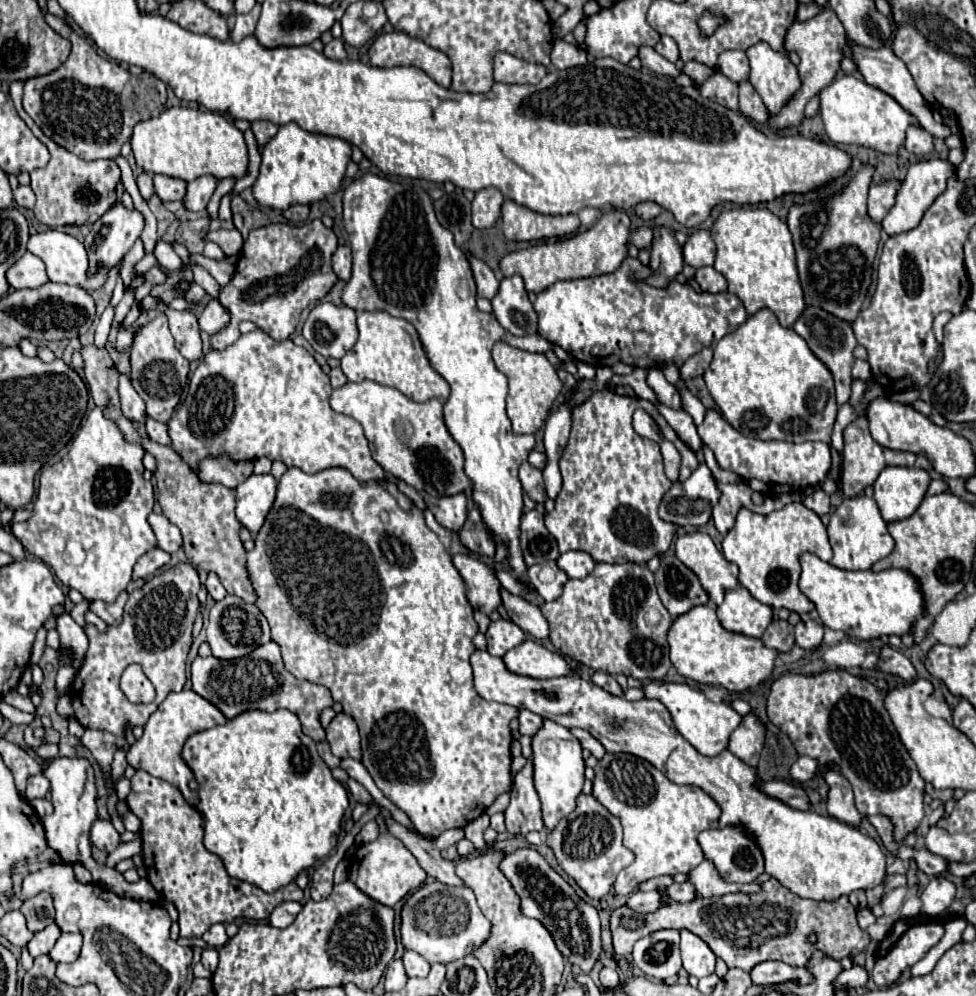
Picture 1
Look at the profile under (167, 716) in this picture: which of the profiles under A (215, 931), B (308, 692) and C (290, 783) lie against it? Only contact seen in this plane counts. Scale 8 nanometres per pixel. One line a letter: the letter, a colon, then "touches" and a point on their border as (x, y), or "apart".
A: apart
B: touches (211, 702)
C: touches (189, 737)

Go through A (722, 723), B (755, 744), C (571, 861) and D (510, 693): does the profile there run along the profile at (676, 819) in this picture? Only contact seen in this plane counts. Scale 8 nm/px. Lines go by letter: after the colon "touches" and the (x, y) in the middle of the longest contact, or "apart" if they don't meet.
A: apart
B: apart
C: touches (622, 836)
D: touches (673, 781)

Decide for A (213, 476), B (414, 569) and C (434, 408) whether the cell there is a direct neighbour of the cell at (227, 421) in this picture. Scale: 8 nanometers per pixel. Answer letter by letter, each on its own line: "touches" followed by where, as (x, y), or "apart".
A: touches (221, 455)
B: touches (336, 466)
C: touches (360, 425)

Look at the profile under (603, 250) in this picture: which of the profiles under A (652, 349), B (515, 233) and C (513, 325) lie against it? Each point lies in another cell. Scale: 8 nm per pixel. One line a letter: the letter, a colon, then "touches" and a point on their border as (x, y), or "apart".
A: touches (583, 277)
B: touches (564, 236)
C: touches (523, 280)

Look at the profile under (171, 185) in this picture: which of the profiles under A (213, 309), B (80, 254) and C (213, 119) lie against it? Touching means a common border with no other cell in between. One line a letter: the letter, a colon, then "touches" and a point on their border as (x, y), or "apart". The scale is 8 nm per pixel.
A: apart
B: apart
C: touches (171, 176)

